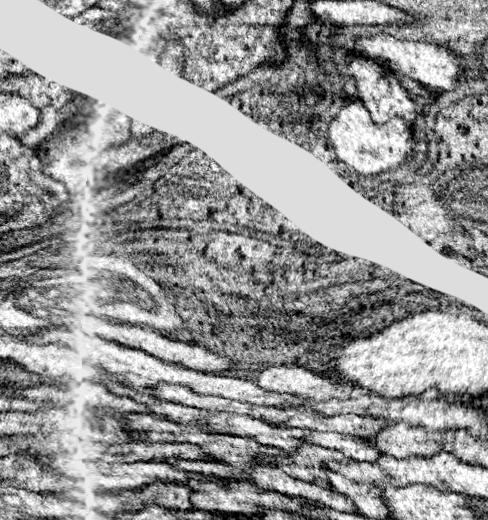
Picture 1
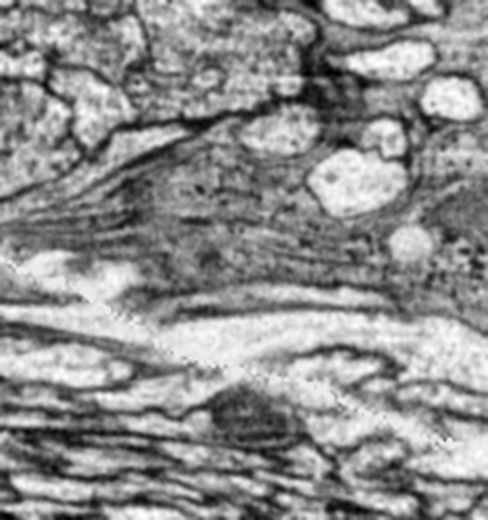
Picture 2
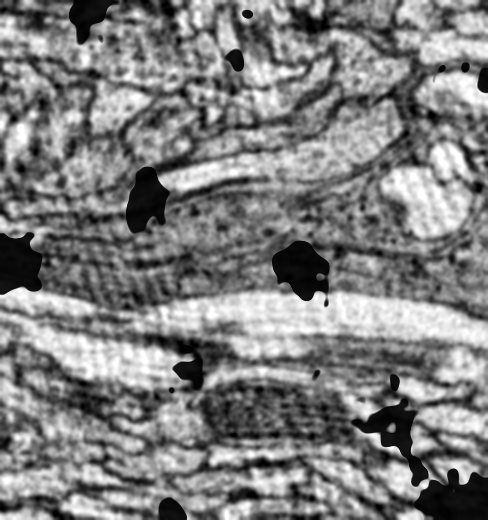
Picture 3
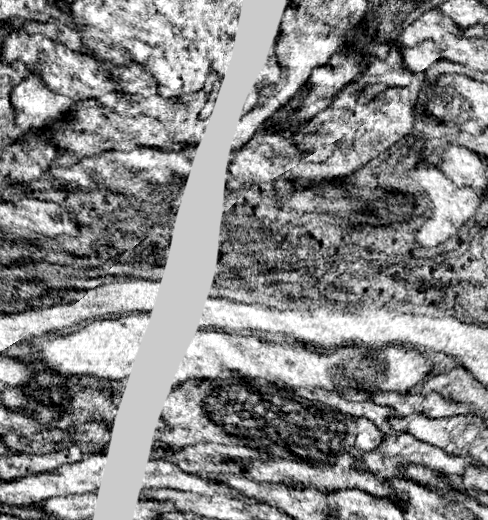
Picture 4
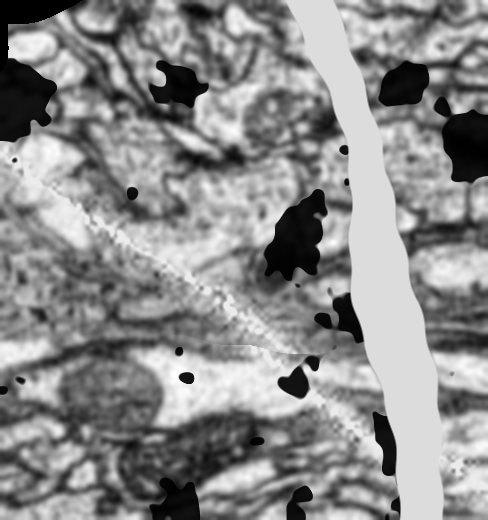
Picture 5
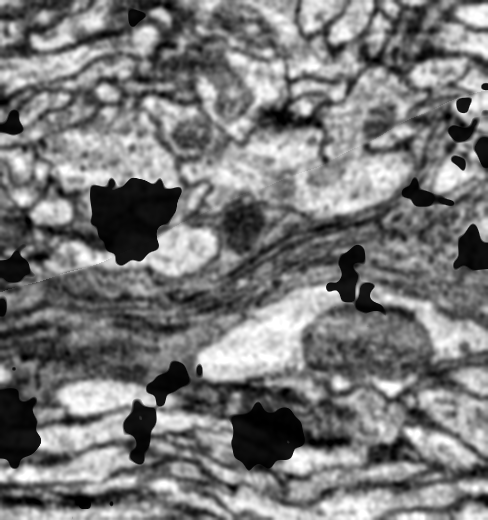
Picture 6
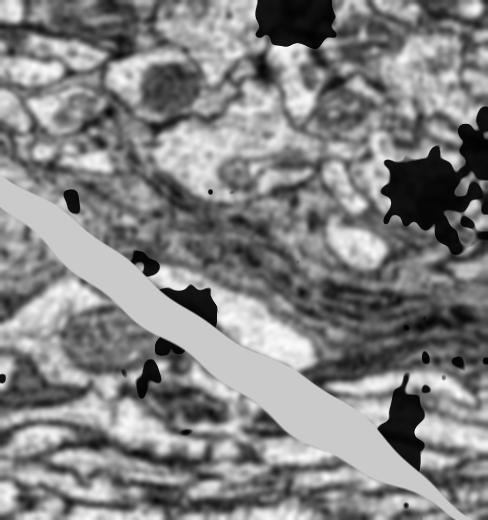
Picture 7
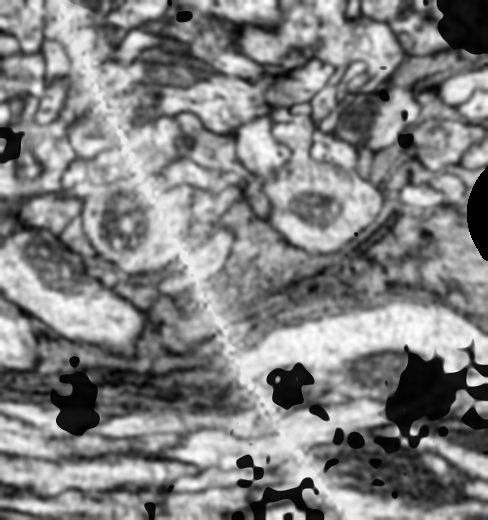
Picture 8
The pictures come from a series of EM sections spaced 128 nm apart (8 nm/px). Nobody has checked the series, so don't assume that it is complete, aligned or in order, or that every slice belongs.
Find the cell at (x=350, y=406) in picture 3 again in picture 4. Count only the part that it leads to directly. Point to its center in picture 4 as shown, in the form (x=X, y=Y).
(x=368, y=436)

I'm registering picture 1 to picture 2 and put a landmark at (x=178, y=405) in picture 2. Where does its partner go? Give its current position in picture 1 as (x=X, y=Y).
(x=147, y=409)

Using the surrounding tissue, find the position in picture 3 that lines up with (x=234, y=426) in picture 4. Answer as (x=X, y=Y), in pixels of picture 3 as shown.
(x=239, y=423)

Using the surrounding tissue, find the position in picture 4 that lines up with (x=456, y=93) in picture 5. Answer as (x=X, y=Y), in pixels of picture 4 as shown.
(x=44, y=58)

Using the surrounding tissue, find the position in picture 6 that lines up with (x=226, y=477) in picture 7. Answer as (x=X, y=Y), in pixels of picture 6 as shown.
(x=285, y=486)

